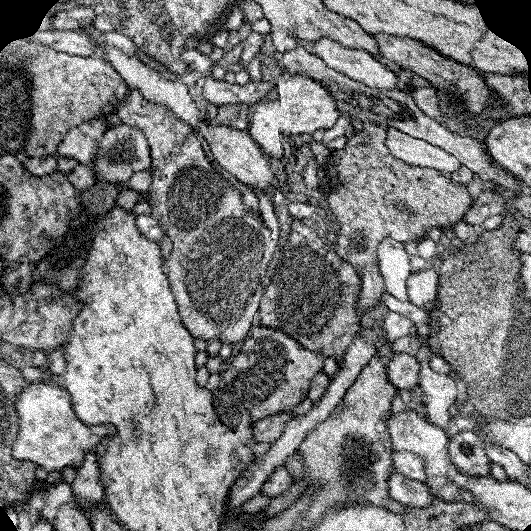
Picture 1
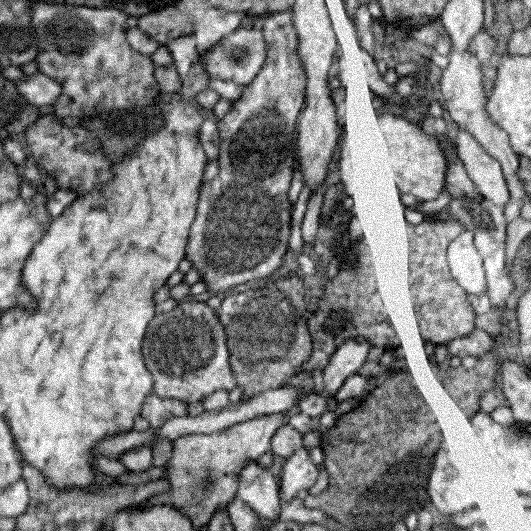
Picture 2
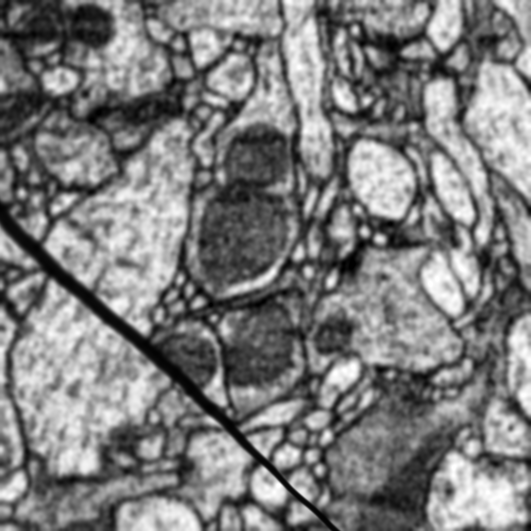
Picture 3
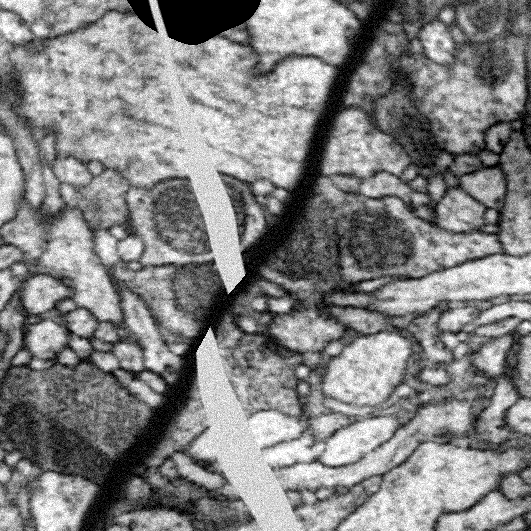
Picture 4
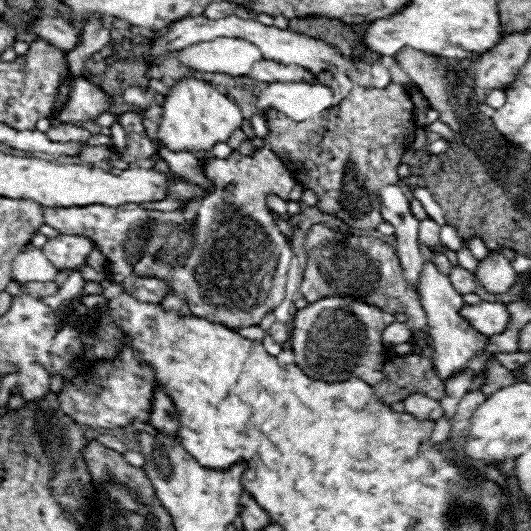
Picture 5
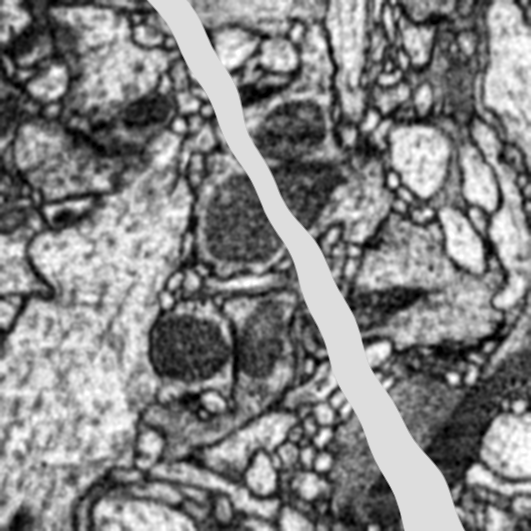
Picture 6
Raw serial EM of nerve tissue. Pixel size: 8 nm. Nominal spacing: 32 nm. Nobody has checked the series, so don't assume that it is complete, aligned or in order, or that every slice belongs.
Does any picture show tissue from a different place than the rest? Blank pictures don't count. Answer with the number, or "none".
none

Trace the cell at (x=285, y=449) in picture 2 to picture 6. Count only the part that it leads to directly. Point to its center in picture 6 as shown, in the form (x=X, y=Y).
(x=289, y=453)

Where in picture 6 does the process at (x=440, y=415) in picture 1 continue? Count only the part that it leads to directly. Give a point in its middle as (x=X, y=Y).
(x=307, y=485)

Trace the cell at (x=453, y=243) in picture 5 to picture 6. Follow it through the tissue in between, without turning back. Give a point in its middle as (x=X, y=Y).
(x=324, y=435)

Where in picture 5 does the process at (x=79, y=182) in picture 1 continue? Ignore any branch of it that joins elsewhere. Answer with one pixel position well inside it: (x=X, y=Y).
(x=40, y=289)

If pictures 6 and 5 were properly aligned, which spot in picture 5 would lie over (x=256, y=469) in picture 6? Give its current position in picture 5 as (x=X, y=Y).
(x=474, y=319)

